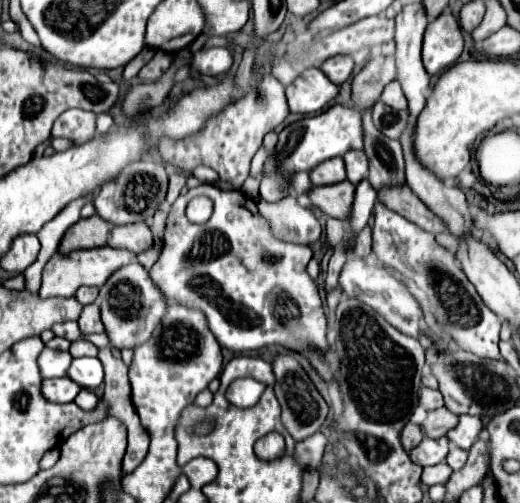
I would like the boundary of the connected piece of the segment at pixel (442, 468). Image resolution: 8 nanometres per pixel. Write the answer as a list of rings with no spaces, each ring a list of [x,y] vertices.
[[[440,462],[436,466],[428,466],[422,470],[422,484],[434,486],[434,484],[444,484],[452,474],[452,468],[446,462]]]

